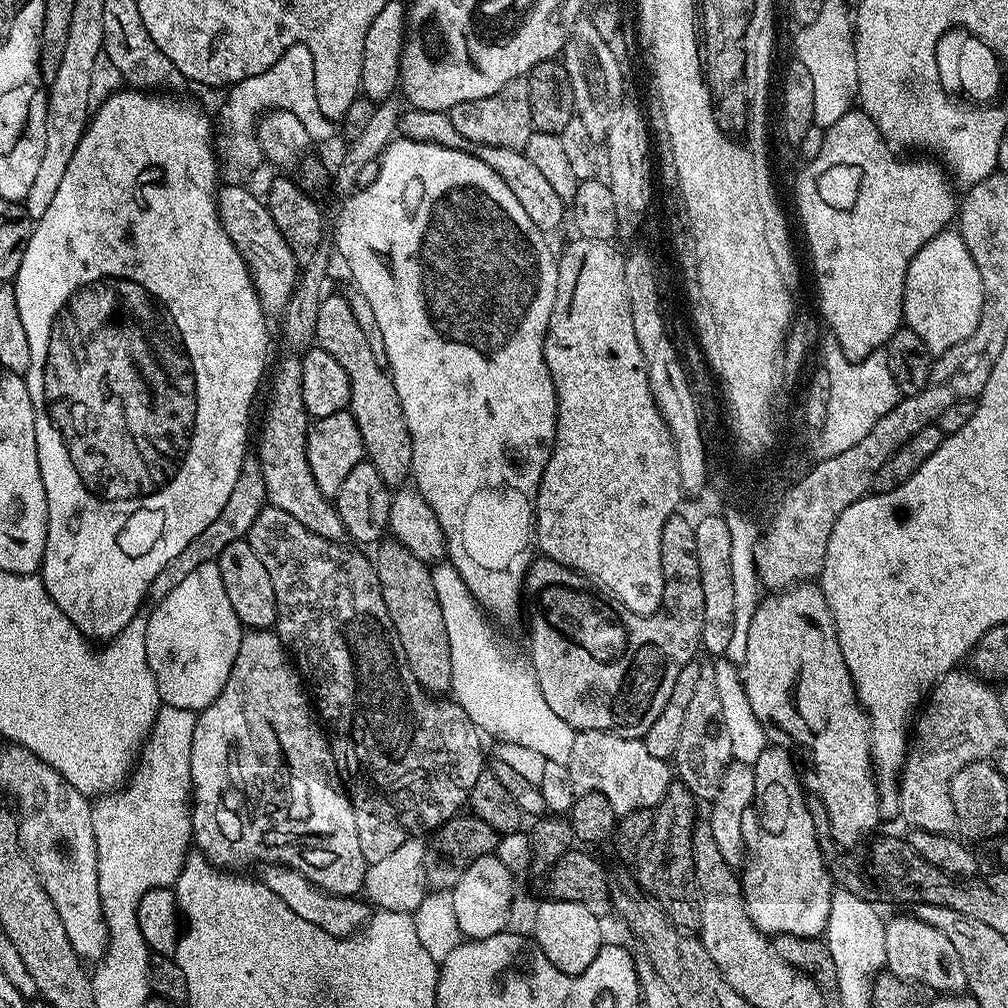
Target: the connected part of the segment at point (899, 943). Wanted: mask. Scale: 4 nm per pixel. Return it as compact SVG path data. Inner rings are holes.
M915 915L889 919L886 930L886 968L899 980L907 980L913 985L925 984L940 992L936 994L960 994L965 991L962 962L954 950L954 942L934 926L917 920Z

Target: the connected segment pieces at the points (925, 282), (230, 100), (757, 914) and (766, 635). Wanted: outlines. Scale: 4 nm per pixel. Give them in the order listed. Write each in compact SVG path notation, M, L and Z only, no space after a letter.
M945 230L938 233L910 262L906 270L904 283L904 318L903 323L922 342L926 342L926 350L930 350L933 357L941 356L943 352L959 349L966 341L975 337L978 322L982 318L984 305L984 287L982 274L978 274L978 266L974 266L974 258L970 258L970 250L966 250L966 242L961 238L959 231Z
M304 44L290 46L282 55L276 57L274 66L262 70L262 74L254 74L254 78L246 78L242 82L231 85L227 89L228 97L220 108L220 120L218 116L218 128L232 139L226 156L228 161L223 161L222 172L229 177L231 183L243 185L244 179L262 164L260 143L256 137L256 126L264 113L271 112L273 108L288 110L306 126L306 134L313 142L328 140L332 136L333 121L326 119L318 104L316 93L316 71L314 70L314 58L310 50Z
M768 746L754 767L754 804L757 809L760 807L760 829L756 836L749 835L746 840L746 852L751 859L742 868L744 903L760 932L819 937L830 918L834 884L816 837L812 812L804 801L804 788L784 748Z
M805 582L768 597L761 599L750 623L746 658L742 665L746 696L761 722L772 723L798 747L808 751L808 760L816 775L816 788L828 807L832 836L842 847L852 848L862 843L882 823L880 789L872 763L872 731L868 725L868 713L856 696L852 675L838 646L834 618L830 614L830 606L826 606L822 590L815 583Z

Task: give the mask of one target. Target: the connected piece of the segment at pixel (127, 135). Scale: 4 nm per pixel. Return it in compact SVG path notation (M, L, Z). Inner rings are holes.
M121 90L113 92L108 99L99 101L97 108L100 109L97 112L95 109L91 115L88 127L84 130L84 136L78 142L78 150L74 150L74 158L70 158L70 166L66 166L66 175L63 176L62 183L59 184L58 190L54 194L54 199L50 201L50 207L46 210L46 214L42 214L40 220L35 221L30 242L24 247L22 266L18 266L18 274L14 281L18 298L18 314L22 317L22 326L26 326L26 338L30 342L30 366L26 379L30 390L30 402L34 402L34 438L38 446L38 470L42 474L42 486L46 490L46 510L48 511L46 550L38 575L44 589L48 591L54 603L60 607L62 614L66 614L66 618L70 618L70 622L82 636L96 642L107 642L119 635L120 631L141 611L140 603L145 603L150 590L150 582L154 582L154 578L158 578L158 573L172 559L178 558L178 554L182 554L182 550L186 550L186 546L190 546L190 542L194 538L198 538L198 534L202 534L202 530L206 530L206 526L210 526L210 522L214 522L214 518L218 518L218 514L222 514L222 506L226 506L226 498L230 498L230 490L234 490L234 482L238 482L238 474L244 465L246 455L244 443L248 440L248 415L252 412L252 403L256 400L256 391L260 388L264 367L268 364L270 321L264 315L246 262L234 246L234 242L230 242L228 231L224 228L224 223L220 221L220 211L216 209L218 160L216 164L216 152L211 148L212 128L214 132L213 117L211 120L196 104L187 104L184 100L167 100L164 96L167 95L149 94L144 90Z

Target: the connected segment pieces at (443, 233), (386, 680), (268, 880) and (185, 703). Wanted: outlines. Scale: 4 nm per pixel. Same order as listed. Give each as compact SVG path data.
M396 138L385 147L378 163L380 169L374 182L365 184L359 190L353 191L345 199L349 200L341 206L340 213L336 216L336 245L334 245L334 248L335 251L342 254L342 258L346 258L348 263L347 275L350 274L356 279L356 284L360 287L357 288L359 295L364 296L374 310L375 320L377 320L378 327L382 330L385 338L386 355L389 358L387 371L394 382L394 390L398 390L398 398L402 402L402 414L406 418L406 430L410 430L410 442L412 443L411 479L414 481L416 491L422 494L422 498L426 498L430 510L434 510L434 514L442 526L446 541L447 559L457 568L458 574L462 576L462 581L466 582L466 586L469 587L470 594L473 595L473 598L477 600L485 612L491 614L497 621L499 621L498 619L516 620L519 616L521 619L524 577L527 576L528 568L534 559L536 495L538 494L538 486L544 473L544 467L548 464L552 447L556 441L556 391L554 390L554 382L550 378L550 370L544 361L544 336L548 333L549 322L552 321L552 311L554 310L556 291L558 290L558 256L555 251L552 253L552 248L548 245L549 237L540 232L538 226L534 226L534 222L530 222L526 210L522 210L521 204L518 203L518 198L514 198L510 186L506 186L506 182L502 182L502 178L498 178L498 174L494 174L494 170L490 170L490 166L486 166L486 162L482 162L478 158L470 158L470 154L466 154L462 150L450 150L446 146L434 146L426 142L414 142L413 140Z
M271 506L261 510L246 539L250 546L254 546L262 566L266 566L270 582L274 582L276 599L274 631L288 649L289 657L294 661L314 697L314 708L326 729L328 742L332 746L332 757L336 759L336 769L340 771L340 779L354 806L354 818L358 822L358 842L362 846L362 854L369 865L379 862L408 839L415 837L420 832L419 828L439 829L440 825L445 824L463 809L460 807L468 804L468 795L474 790L474 782L478 782L480 773L486 768L484 752L480 749L482 733L476 723L468 717L466 710L462 710L462 706L458 706L455 700L433 698L425 692L418 678L414 678L414 670L410 670L410 662L406 660L406 650L402 650L402 642L398 642L398 630L394 630L394 622L390 622L390 614L386 614L386 602L382 602L376 565L369 557L367 560L362 553L343 548L345 546L343 543L314 534L306 526L302 526L298 518L290 518L286 510L278 510Z
M264 864L260 870L258 879L261 884L278 894L278 898L282 898L282 902L286 902L286 906L290 906L290 910L298 914L298 918L306 918L306 922L326 930L326 934L334 938L346 938L359 934L368 925L373 909L363 899L356 896L333 896L311 884L302 873L287 868L284 864Z
M219 563L203 564L198 570L190 570L190 574L151 610L153 612L147 613L146 660L153 671L161 701L169 708L198 714L222 694L245 634L226 596L226 586L222 586Z

